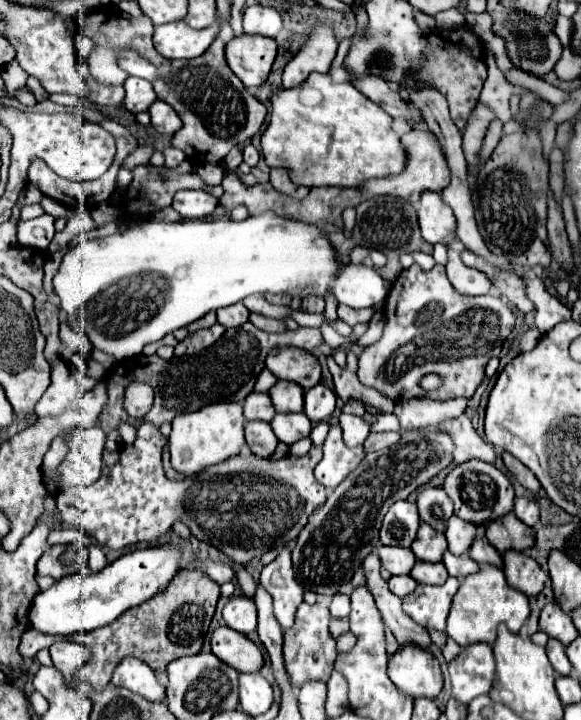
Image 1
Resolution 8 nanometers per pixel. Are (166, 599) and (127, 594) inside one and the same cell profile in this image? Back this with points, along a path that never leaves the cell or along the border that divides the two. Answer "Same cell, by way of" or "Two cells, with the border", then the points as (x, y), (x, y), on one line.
Two cells, with the border (122, 613), (132, 607), (141, 605), (144, 601), (148, 601), (150, 597), (155, 595), (155, 592), (161, 591), (161, 588), (166, 588), (171, 581)

